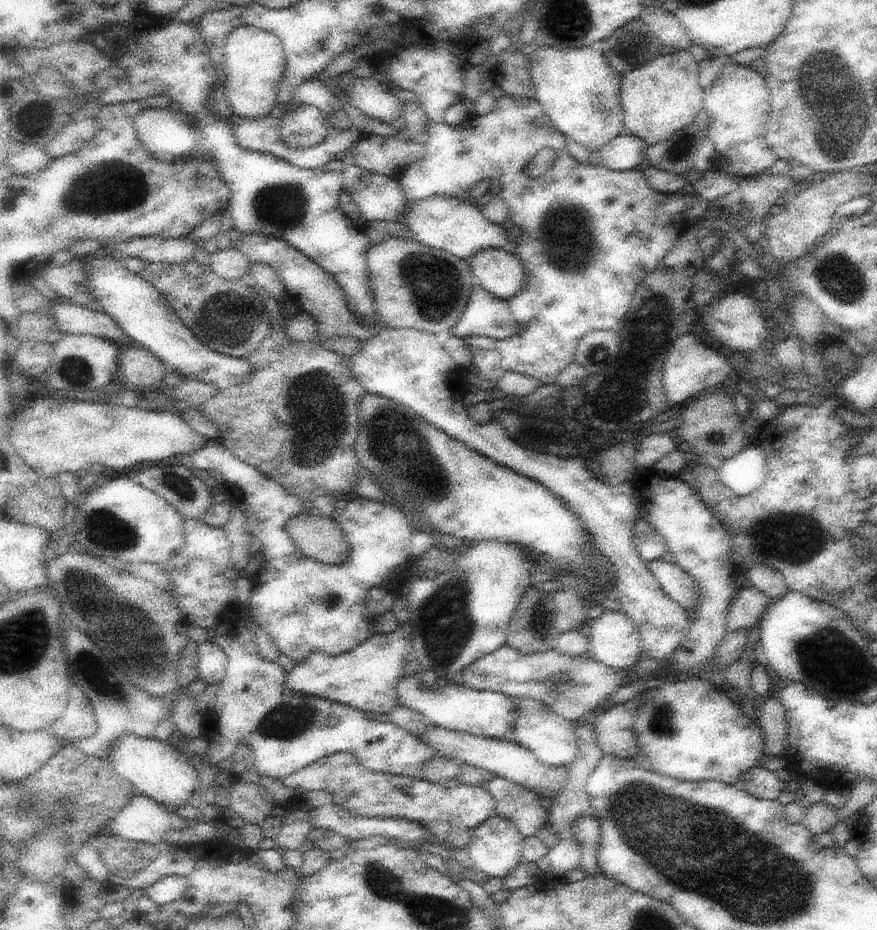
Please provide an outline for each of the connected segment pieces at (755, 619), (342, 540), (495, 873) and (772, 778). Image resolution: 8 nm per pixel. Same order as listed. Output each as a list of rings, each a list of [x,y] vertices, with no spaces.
[[[749,583],[739,586],[727,617],[727,630],[746,629],[750,632],[760,622],[768,606],[770,600],[758,588]]]
[[[306,512],[288,520],[286,531],[301,551],[310,559],[340,565],[347,562],[351,553],[350,543],[338,520],[324,517],[317,512]]]
[[[494,815],[480,824],[471,837],[466,852],[472,863],[472,871],[486,873],[490,878],[505,878],[520,866],[525,839],[516,826],[501,815]]]
[[[752,768],[745,773],[743,789],[756,799],[778,799],[784,790],[783,782],[775,772]]]

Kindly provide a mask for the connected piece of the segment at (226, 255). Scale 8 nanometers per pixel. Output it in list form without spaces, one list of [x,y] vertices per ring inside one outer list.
[[[232,248],[212,252],[209,266],[217,276],[232,281],[241,280],[243,276],[248,275],[251,263],[243,253]]]

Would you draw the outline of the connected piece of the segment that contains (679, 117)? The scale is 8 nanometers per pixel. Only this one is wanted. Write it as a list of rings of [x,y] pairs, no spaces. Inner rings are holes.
[[[664,50],[649,64],[621,76],[620,97],[625,133],[640,138],[649,148],[668,141],[675,133],[695,123],[703,109],[704,88],[699,82],[700,67],[688,51]]]

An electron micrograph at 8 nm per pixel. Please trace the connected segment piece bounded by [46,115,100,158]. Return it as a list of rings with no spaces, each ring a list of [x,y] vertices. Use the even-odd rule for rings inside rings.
[[[85,116],[78,120],[73,120],[48,144],[48,152],[52,158],[59,158],[84,147],[92,138],[96,136],[100,129],[96,116]]]

